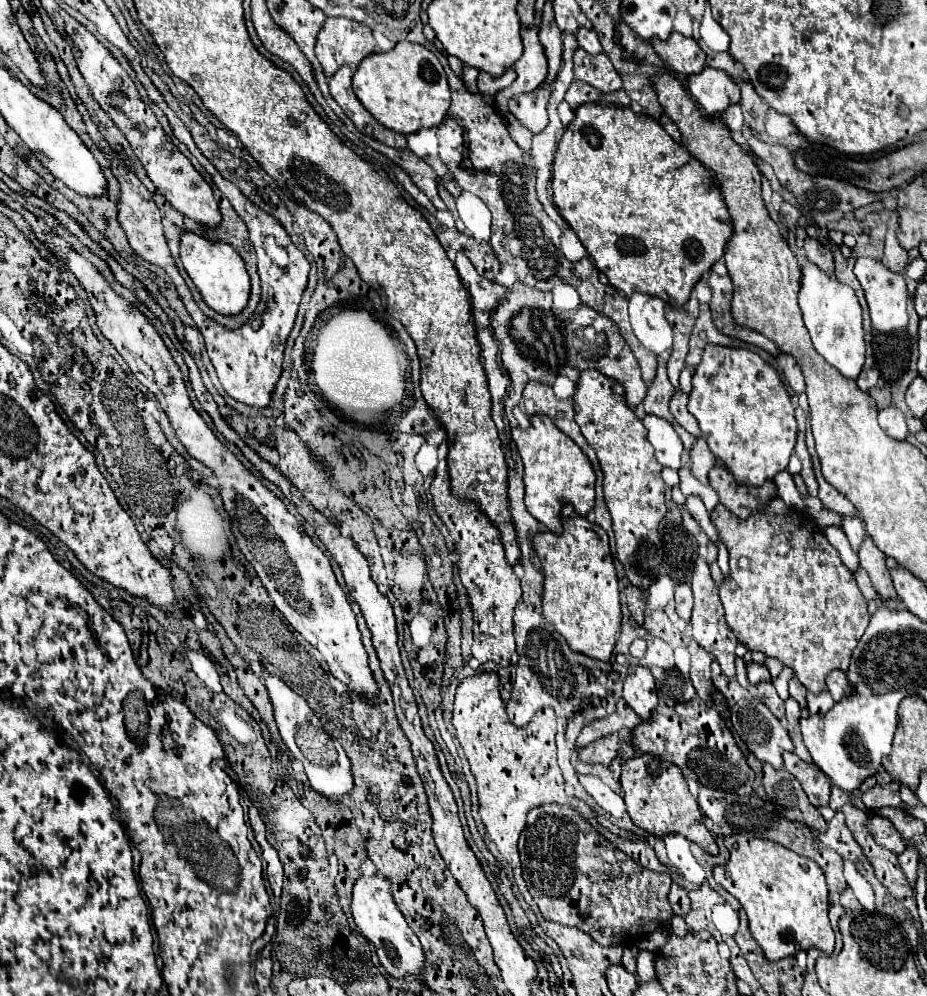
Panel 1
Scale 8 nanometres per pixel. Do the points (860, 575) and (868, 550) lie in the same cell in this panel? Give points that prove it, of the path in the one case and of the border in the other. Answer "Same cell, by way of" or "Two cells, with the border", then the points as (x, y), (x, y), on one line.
Two cells, with the border (860, 566), (868, 573), (871, 583), (873, 584), (875, 591), (878, 593), (879, 601)

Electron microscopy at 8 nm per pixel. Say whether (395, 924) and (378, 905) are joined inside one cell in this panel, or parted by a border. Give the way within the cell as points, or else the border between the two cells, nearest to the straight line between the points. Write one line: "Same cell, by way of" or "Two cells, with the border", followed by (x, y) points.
Same cell, by way of (395, 923)

